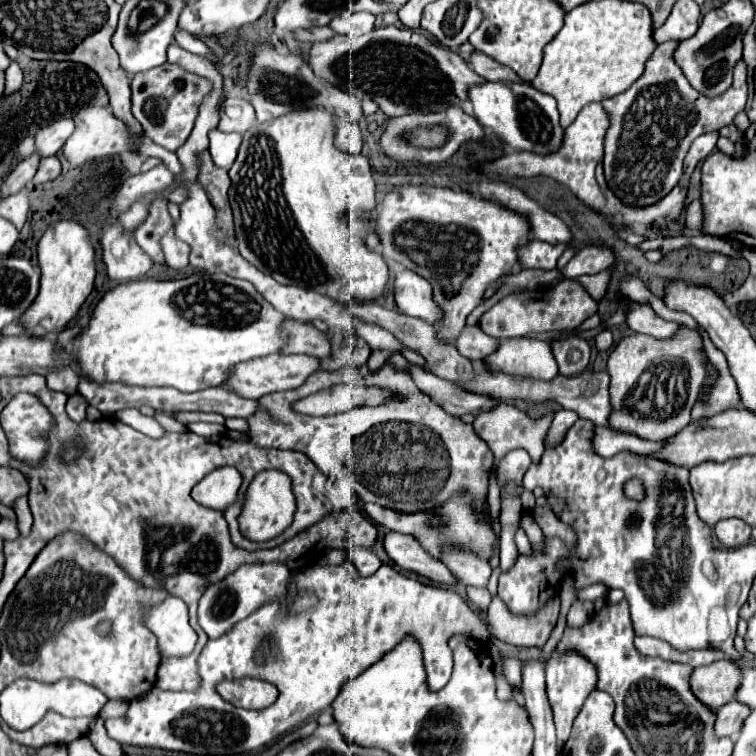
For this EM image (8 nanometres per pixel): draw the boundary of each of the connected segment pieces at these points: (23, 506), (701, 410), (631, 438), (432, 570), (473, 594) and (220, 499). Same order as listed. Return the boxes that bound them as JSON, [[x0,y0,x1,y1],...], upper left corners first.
[[12,496,32,536],[692,334,742,422],[596,426,668,458],[384,532,458,586],[466,586,492,610],[191,466,242,512]]

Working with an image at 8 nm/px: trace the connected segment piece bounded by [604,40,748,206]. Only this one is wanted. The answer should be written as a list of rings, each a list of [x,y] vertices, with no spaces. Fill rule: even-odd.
[[[676,40],[660,44],[652,60],[648,60],[644,76],[628,92],[604,100],[604,110],[610,114],[610,128],[604,138],[604,174],[616,196],[630,206],[648,206],[664,198],[678,184],[684,156],[694,138],[730,124],[748,100],[744,62],[736,64],[734,84],[728,92],[716,100],[708,100],[688,84],[674,64],[672,52],[676,44]]]

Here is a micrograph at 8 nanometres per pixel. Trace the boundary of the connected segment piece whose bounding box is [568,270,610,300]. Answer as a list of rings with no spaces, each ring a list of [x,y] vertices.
[[[598,272],[598,274],[592,274],[592,276],[578,276],[578,278],[568,278],[568,280],[580,280],[580,284],[590,292],[590,296],[594,300],[600,300],[606,292],[606,286],[608,286],[608,276],[610,272]]]

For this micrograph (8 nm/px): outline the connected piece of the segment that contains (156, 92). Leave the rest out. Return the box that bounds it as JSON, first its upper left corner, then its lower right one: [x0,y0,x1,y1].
[132,64,208,150]

